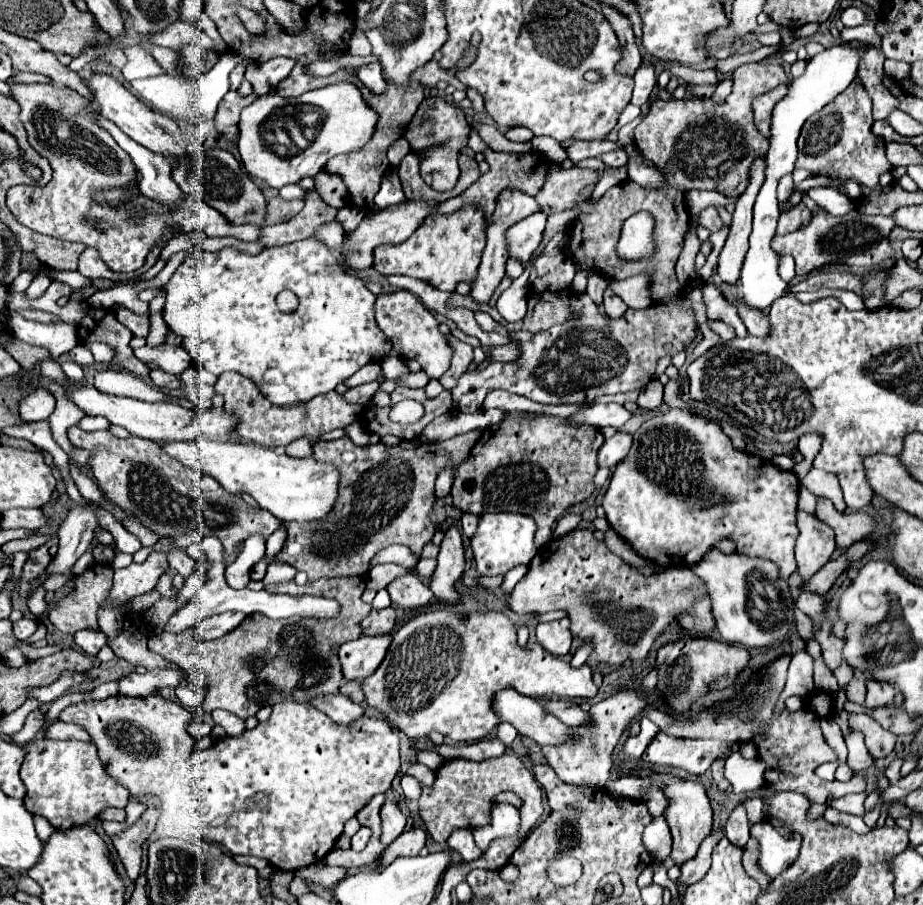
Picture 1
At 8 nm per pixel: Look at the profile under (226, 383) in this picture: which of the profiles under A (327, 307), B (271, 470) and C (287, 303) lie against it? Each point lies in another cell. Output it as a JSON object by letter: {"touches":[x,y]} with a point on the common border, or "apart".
{"A":{"touches":[256,385]},"B":{"touches":[260,444]},"C":"apart"}

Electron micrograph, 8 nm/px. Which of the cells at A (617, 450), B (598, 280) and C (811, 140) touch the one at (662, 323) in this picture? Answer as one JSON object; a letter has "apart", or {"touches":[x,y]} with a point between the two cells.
{"A":"apart","B":{"touches":[590,298]},"C":"apart"}

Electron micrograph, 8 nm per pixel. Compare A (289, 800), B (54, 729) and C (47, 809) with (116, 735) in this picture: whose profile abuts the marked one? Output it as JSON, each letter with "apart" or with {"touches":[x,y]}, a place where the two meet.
{"A":{"touches":[174,769]},"B":{"touches":[78,725]},"C":{"touches":[106,770]}}

